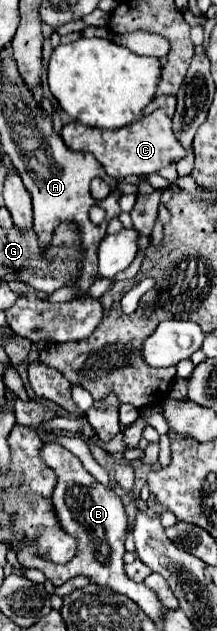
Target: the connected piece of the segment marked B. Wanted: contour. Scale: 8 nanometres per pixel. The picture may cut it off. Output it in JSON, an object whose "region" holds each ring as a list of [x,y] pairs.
{"region":[[[60,443],[44,445],[40,455],[46,461],[46,465],[52,467],[56,471],[56,475],[58,475],[58,483],[56,483],[56,489],[54,489],[54,495],[52,495],[54,509],[56,509],[60,525],[72,537],[78,539],[78,553],[76,553],[76,557],[70,563],[56,565],[56,563],[50,563],[48,559],[40,559],[36,555],[36,547],[34,545],[22,545],[16,551],[18,561],[24,567],[40,569],[56,587],[66,583],[68,579],[72,579],[76,575],[84,575],[92,583],[102,585],[102,565],[104,565],[104,561],[108,565],[108,563],[118,563],[124,557],[124,537],[126,537],[126,527],[128,527],[124,503],[120,501],[118,495],[114,495],[112,489],[100,485],[84,469],[80,459],[76,455],[72,455]]]}

